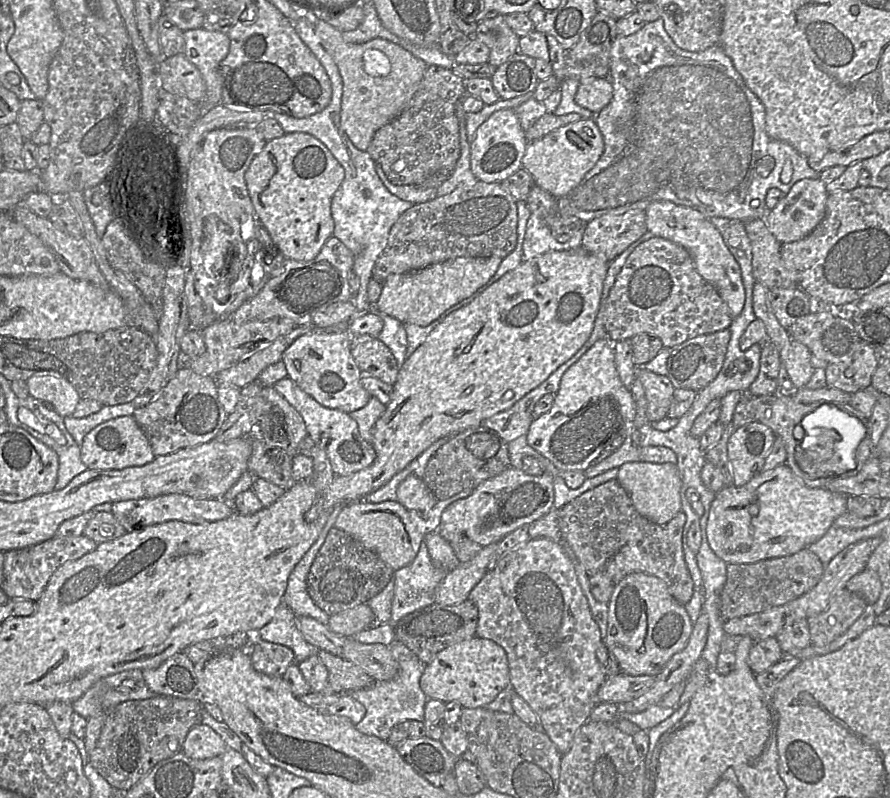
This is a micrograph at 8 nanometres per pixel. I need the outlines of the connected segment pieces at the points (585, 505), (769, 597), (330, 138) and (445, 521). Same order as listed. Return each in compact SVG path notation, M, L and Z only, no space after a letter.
M616 480L584 492L558 510L563 540L583 566L591 593L598 602L607 604L616 585L635 572L662 580L681 605L691 600L695 585L684 555L686 515L683 512L666 524L653 523L637 512L631 498Z
M809 548L751 564L727 564L727 579L719 596L720 616L726 621L782 606L811 590L820 581L824 568Z
M331 76L332 96L322 111L304 118L272 113L285 134L306 133L322 142L345 170L344 180L331 200L331 215L334 221L333 236L352 252L353 271L363 269L368 281L367 296L371 304L380 297L382 284L373 278L374 265L387 245L389 232L399 217L414 204L401 200L389 192L376 173L376 163L367 151L359 150L339 128L339 106L342 97L342 79Z
M510 466L473 489L467 498L450 504L441 515L437 532L449 543L453 539L464 537L480 546L498 543L512 531L526 527L554 508L553 479L552 474L547 471L534 476Z

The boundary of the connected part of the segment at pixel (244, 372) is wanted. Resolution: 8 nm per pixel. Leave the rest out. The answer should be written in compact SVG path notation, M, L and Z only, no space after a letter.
M349 321L321 328L312 322L296 326L283 336L257 351L251 356L239 361L227 369L220 371L214 381L218 386L243 388L256 381L259 374L268 366L281 360L284 351L300 336L314 333L348 332Z

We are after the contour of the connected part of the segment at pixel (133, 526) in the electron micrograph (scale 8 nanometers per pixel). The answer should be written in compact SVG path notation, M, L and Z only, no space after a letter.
M167 494L152 498L118 501L112 503L110 512L129 532L171 520L192 524L217 522L232 516L236 510L232 502L224 501L224 499L194 499L183 494Z

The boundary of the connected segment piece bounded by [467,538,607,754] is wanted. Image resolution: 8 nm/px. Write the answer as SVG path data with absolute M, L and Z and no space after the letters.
M529 539L526 543L507 552L494 563L483 578L471 590L467 600L473 602L478 609L478 622L475 636L492 640L504 649L508 659L511 688L517 695L525 700L535 712L541 723L542 731L549 736L558 750L562 754L566 753L569 750L574 735L578 729L591 720L591 711L598 703L597 691L607 678L602 665L596 657L596 649L603 643L603 636L599 626L592 617L587 598L579 585L571 559L561 545L550 539Z

